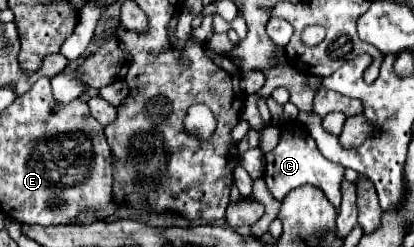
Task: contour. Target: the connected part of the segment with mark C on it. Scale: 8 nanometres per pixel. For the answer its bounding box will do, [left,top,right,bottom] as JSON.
[265,125,345,209]

